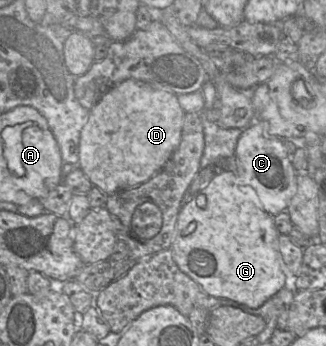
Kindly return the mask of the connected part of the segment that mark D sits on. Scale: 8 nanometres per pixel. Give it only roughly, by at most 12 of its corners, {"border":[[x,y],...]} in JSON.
{"border":[[127,79],[90,110],[78,166],[107,195],[178,148],[173,92]]}

